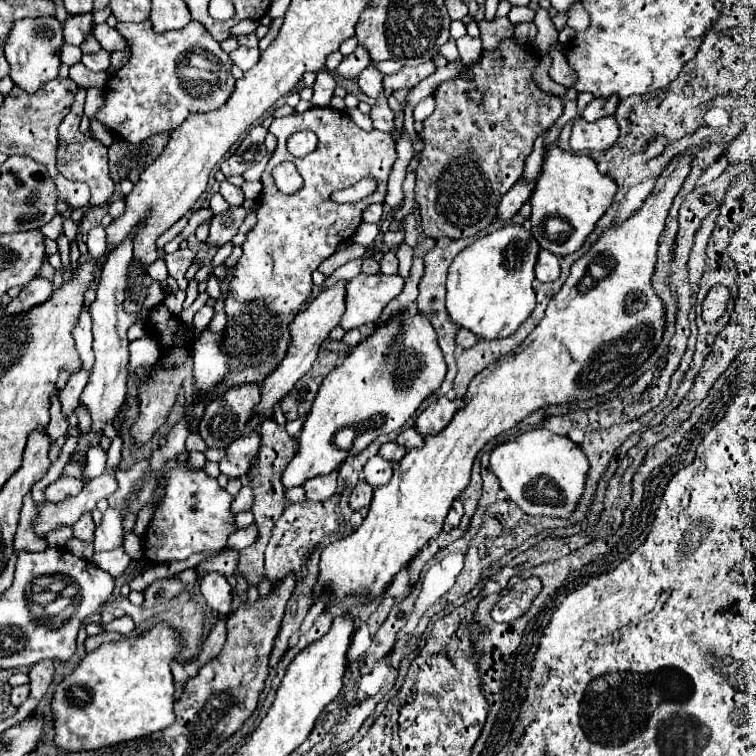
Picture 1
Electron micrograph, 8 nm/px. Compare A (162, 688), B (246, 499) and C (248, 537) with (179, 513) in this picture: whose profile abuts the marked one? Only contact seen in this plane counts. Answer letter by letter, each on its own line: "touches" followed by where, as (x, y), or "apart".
A: apart
B: touches (232, 506)
C: touches (229, 536)

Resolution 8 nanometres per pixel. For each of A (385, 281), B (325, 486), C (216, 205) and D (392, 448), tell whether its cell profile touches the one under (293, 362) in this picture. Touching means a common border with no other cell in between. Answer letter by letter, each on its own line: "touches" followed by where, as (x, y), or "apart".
A: touches (345, 302)
B: apart
C: apart
D: apart

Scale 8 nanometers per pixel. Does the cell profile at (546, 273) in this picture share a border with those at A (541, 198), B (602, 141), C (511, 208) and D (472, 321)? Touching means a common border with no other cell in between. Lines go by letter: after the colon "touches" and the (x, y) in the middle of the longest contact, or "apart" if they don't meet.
A: touches (551, 252)
B: apart
C: apart
D: touches (535, 265)

